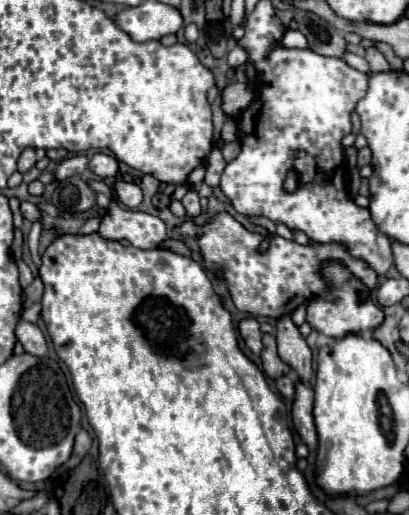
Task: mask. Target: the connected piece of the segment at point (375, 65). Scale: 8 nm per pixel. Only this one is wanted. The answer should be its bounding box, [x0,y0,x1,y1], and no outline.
[365,47,389,73]

